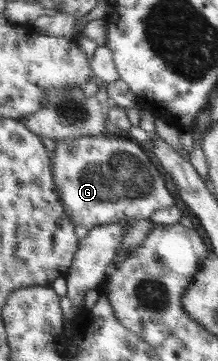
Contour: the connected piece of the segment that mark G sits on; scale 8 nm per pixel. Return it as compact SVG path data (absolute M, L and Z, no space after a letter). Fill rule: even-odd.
M108 134L100 136L83 136L75 139L61 138L61 140L55 141L54 151L49 153L49 161L53 167L53 179L56 184L60 199L65 211L67 212L68 218L76 224L77 227L82 226L87 229L98 225L110 224L111 222L121 221L124 217L129 219L149 219L150 215L156 210L165 209L166 207L174 205L174 198L172 194L166 189L164 180L160 177L158 168L152 163L151 155L140 146L135 144L128 139L122 139L121 137L110 137Z

